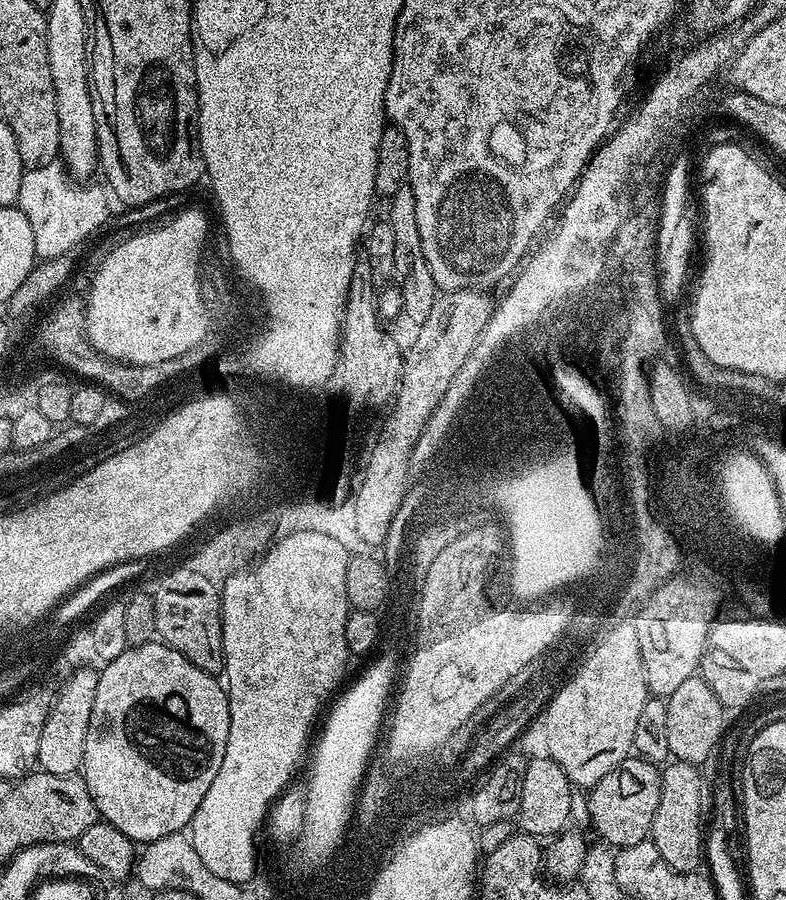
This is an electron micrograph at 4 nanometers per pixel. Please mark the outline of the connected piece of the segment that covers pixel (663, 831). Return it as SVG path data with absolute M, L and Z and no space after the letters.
M673 759L663 765L662 794L658 798L658 810L654 814L654 822L650 838L654 846L662 853L662 858L674 866L679 872L695 872L702 864L702 849L706 844L706 832L700 829L700 819L704 811L710 808L710 784L704 781L704 776L695 764L687 764Z

